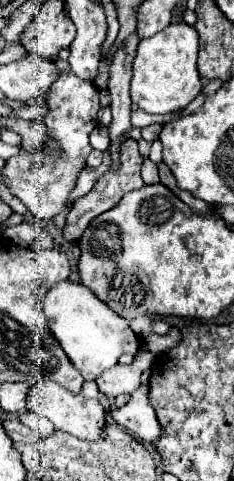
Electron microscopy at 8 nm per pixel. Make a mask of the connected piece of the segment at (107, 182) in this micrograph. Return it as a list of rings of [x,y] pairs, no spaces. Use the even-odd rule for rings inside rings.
[[[129,138],[129,140],[123,142],[123,146],[121,146],[121,166],[119,166],[119,170],[105,172],[85,196],[77,198],[77,200],[71,204],[71,210],[69,210],[69,214],[67,214],[67,226],[63,228],[65,238],[71,240],[71,242],[73,242],[73,240],[79,240],[81,234],[83,234],[83,230],[87,228],[87,224],[89,224],[95,216],[99,216],[99,214],[103,214],[103,212],[115,208],[115,206],[119,204],[119,200],[123,198],[123,194],[141,188],[141,186],[145,184],[143,178],[141,178],[141,174],[139,174],[141,164],[143,164],[143,156],[139,154],[137,142]]]

